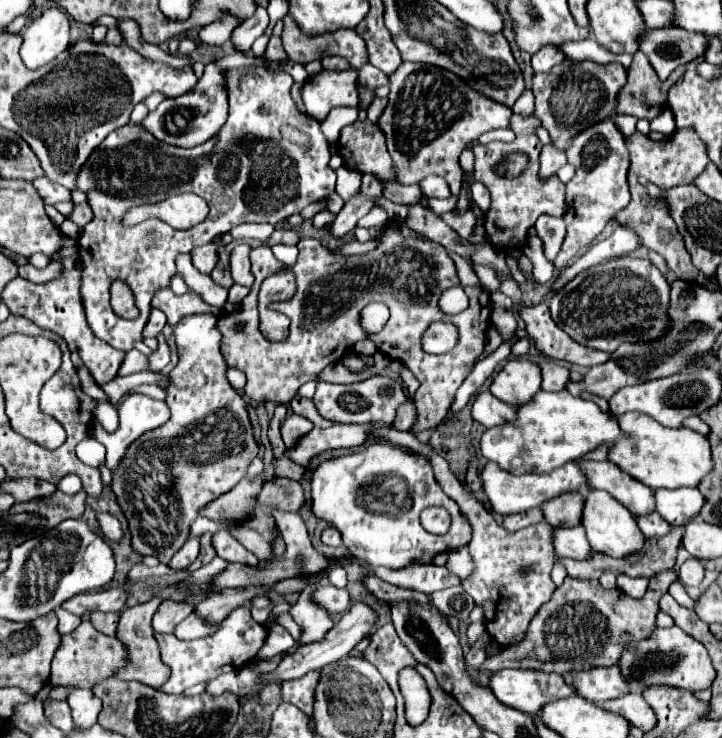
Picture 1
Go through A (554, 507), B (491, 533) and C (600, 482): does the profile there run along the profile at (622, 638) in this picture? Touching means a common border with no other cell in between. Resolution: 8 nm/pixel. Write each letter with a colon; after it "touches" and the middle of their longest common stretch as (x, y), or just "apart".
A: apart
B: touches (530, 620)
C: apart

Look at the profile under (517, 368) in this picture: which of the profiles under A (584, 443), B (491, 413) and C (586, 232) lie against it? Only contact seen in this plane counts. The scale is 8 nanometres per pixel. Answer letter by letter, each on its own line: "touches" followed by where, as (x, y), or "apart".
A: touches (528, 400)
B: touches (499, 399)
C: apart

